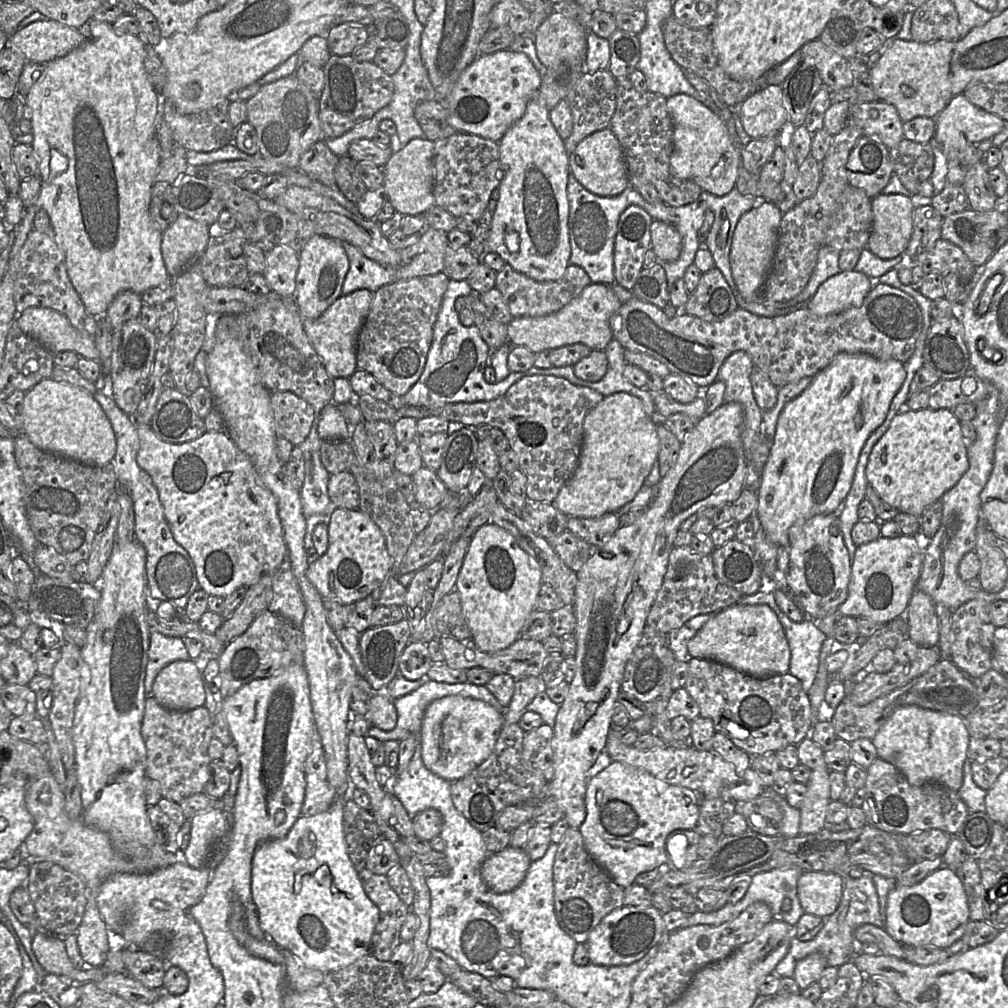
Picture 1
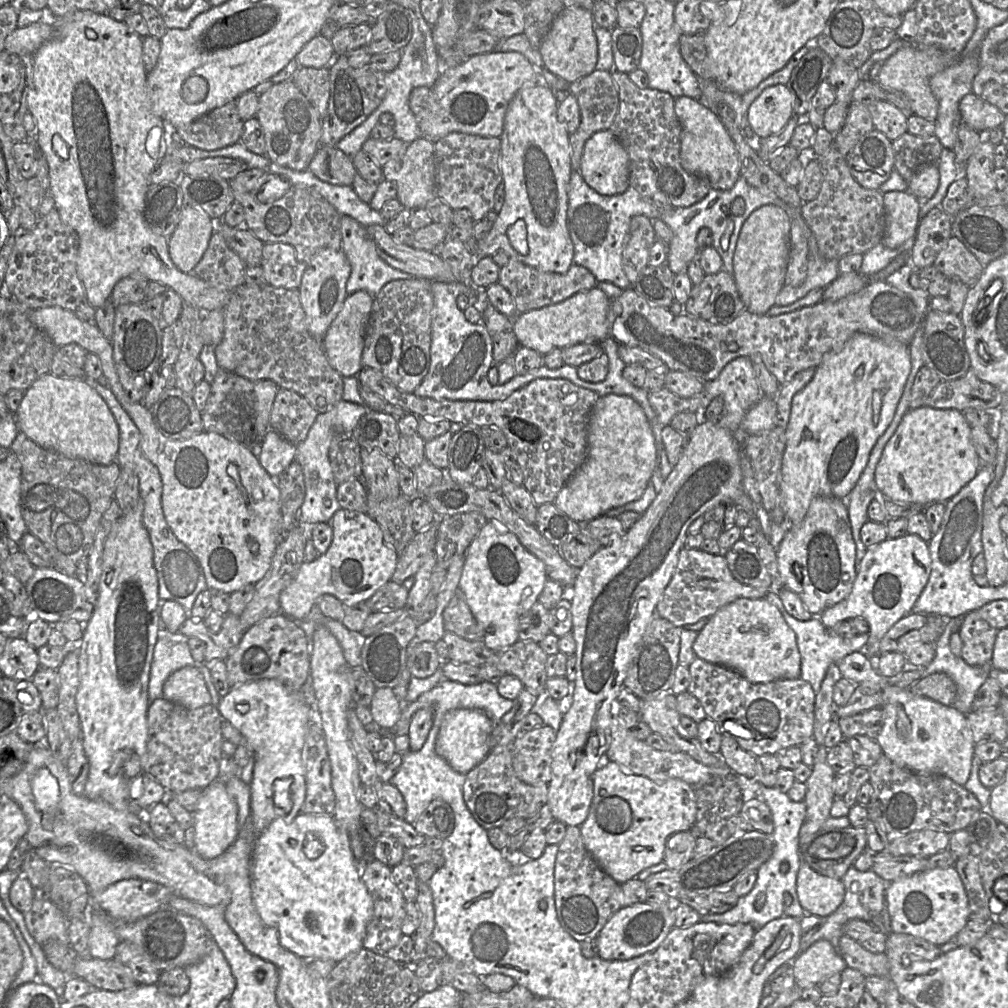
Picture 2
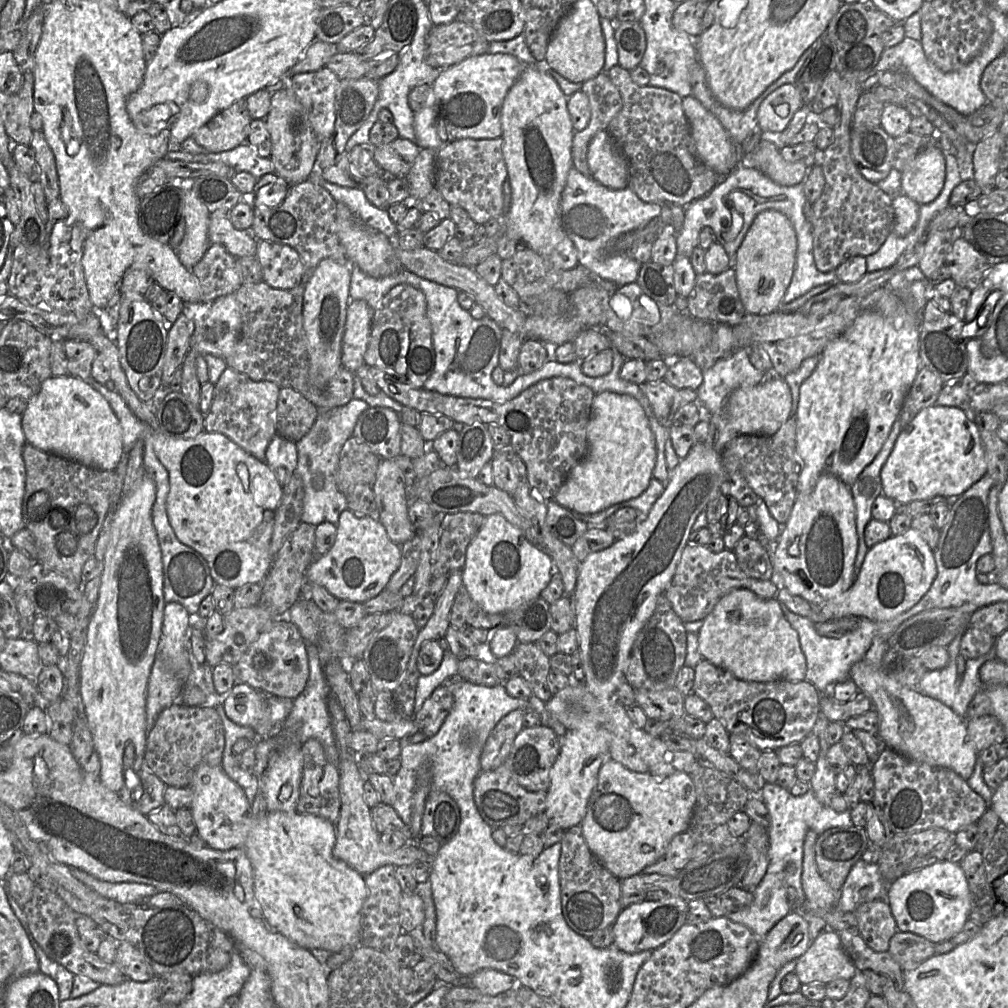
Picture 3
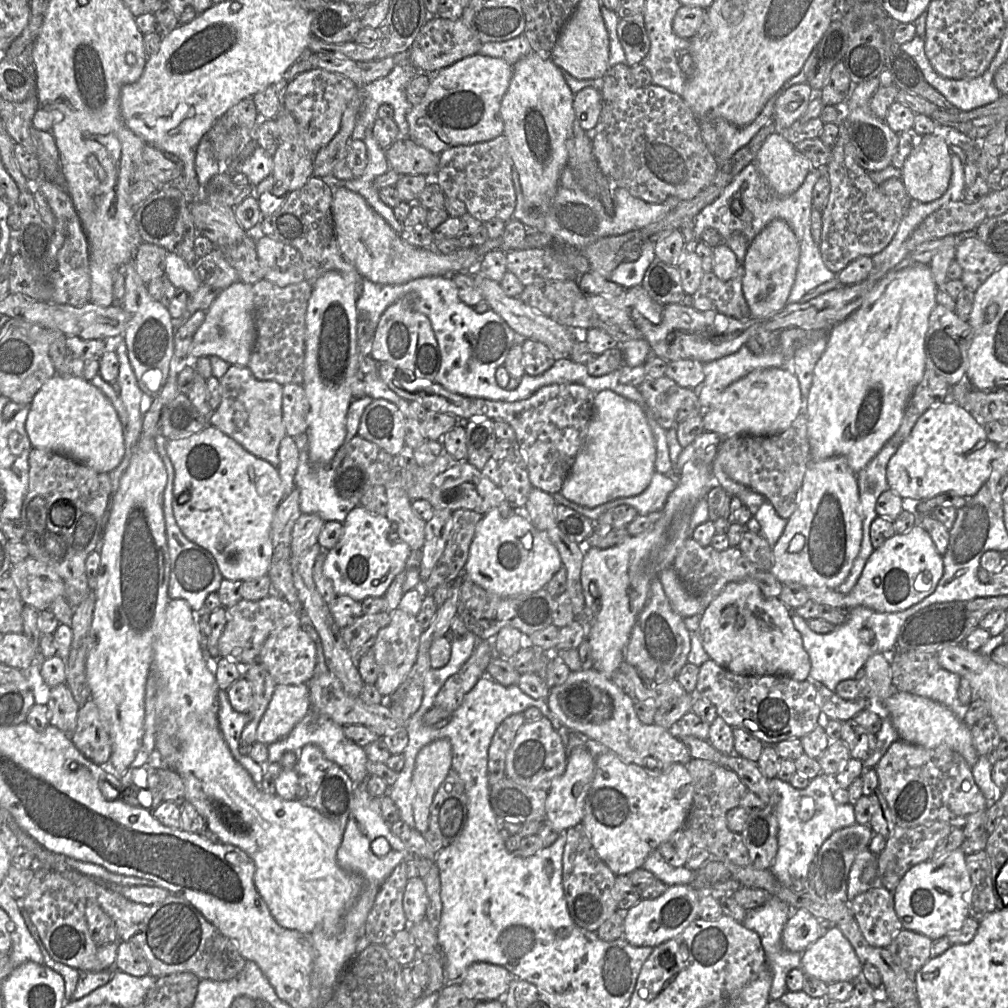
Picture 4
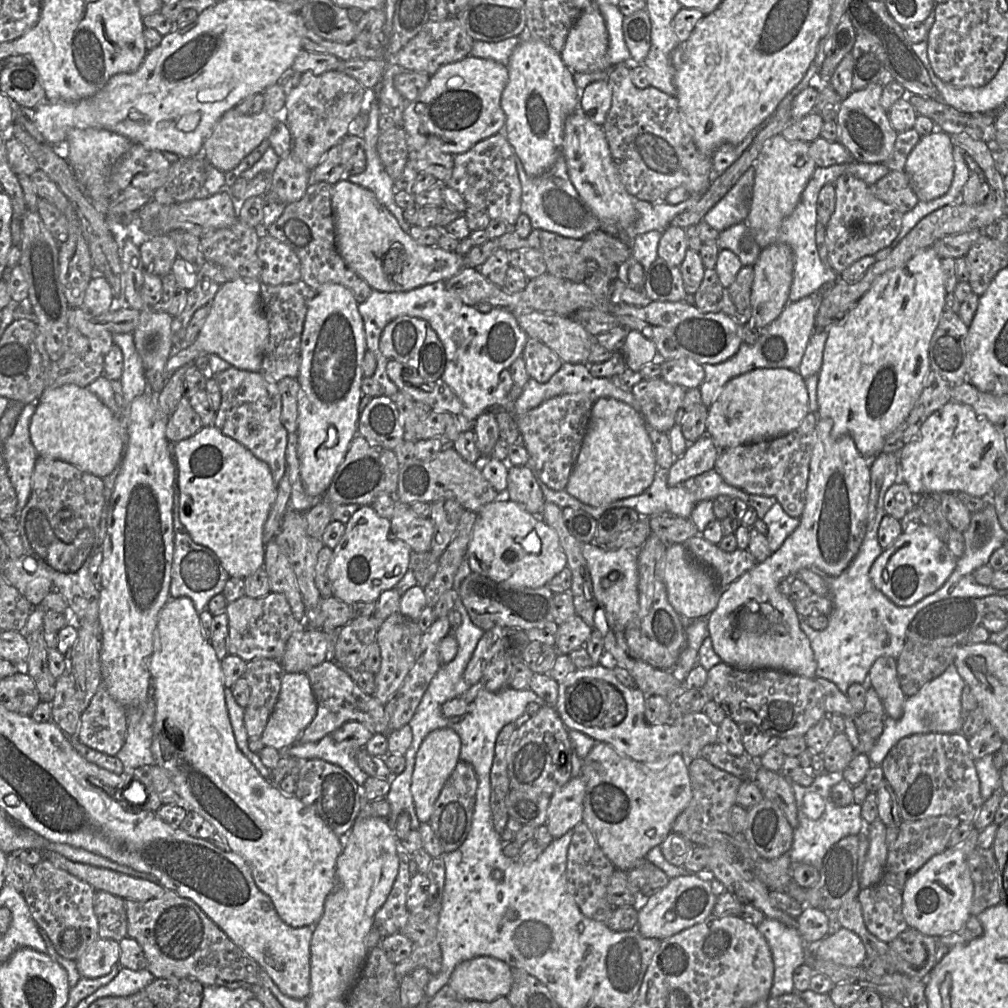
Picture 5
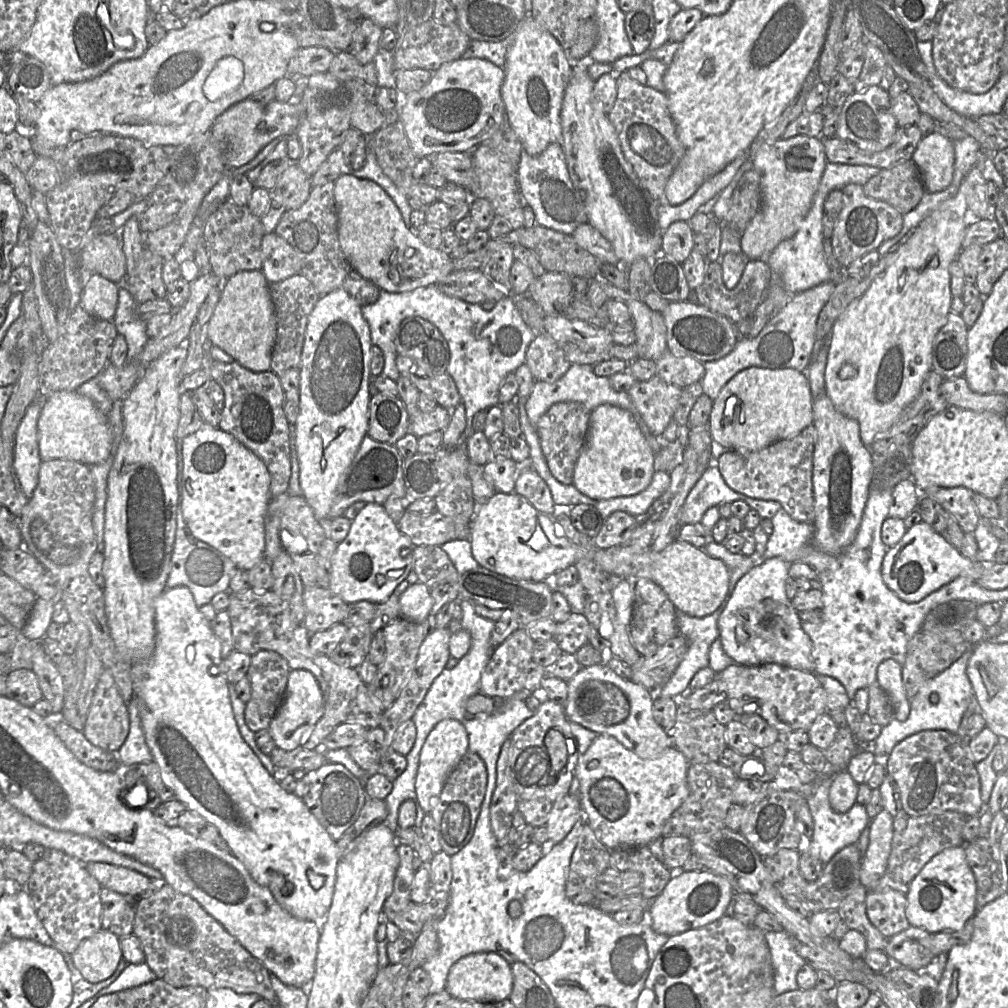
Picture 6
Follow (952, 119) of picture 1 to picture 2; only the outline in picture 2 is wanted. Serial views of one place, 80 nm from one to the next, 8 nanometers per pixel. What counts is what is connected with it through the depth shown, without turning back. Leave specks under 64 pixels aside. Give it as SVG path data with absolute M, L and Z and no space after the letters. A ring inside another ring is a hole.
M973 93L964 96L959 104L962 122L972 129L983 132L1002 127L1006 119L997 107Z

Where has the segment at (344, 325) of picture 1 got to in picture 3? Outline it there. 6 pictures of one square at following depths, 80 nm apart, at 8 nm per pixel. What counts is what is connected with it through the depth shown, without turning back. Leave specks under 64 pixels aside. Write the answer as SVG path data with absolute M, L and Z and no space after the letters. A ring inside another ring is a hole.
M350 301L347 309L341 362L343 368L352 373L356 373L364 364L373 315L374 311L366 301Z

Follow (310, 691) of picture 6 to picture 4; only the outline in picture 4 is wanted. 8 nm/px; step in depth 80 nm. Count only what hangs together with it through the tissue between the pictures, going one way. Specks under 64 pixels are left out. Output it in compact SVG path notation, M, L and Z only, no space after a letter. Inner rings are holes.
M308 683L277 685L259 722L257 741L269 745L283 739L310 711L312 710Z

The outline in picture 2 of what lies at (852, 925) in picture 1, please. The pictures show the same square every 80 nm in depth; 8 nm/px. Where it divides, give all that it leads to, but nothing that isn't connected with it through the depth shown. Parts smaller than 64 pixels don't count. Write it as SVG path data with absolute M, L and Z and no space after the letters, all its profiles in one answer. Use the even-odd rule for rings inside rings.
M853 865L847 870L842 878L845 888L845 895L840 906L825 918L823 926L812 936L802 935L799 954L807 950L811 945L819 940L829 941L836 949L843 932L843 926L851 919L872 921L885 908L885 893L889 883L879 877L872 869L865 872L857 870Z

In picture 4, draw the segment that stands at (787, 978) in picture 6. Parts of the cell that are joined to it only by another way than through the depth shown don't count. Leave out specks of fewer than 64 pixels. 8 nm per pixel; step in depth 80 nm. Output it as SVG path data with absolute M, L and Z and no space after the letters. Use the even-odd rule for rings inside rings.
M770 896L763 905L748 911L744 920L741 922L746 928L755 931L760 937L765 952L766 967L772 973L769 1000L777 1000L788 991L786 985L788 973L801 966L802 953L787 950L782 942L783 929L791 913L792 909L787 903L776 896Z

